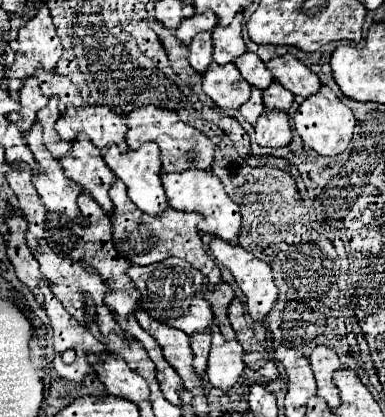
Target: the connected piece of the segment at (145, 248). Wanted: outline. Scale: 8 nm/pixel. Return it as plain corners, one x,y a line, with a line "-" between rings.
117,179
111,185
109,195
115,205
115,211
111,215
113,241
115,241
117,251
125,259
129,259
133,265
151,265
151,263
159,263
159,261
167,259
167,255
175,255
175,257
191,263
195,269
199,269
207,277
209,289
215,289
215,285
221,283
219,267
213,263
213,259
203,249
199,229
197,229
197,223
201,221
201,217
197,217
197,213
181,213
171,207
167,207
161,217
151,217
147,213
141,213
141,209
137,209
133,205
133,201
129,201
129,197
125,193
125,183
121,179

